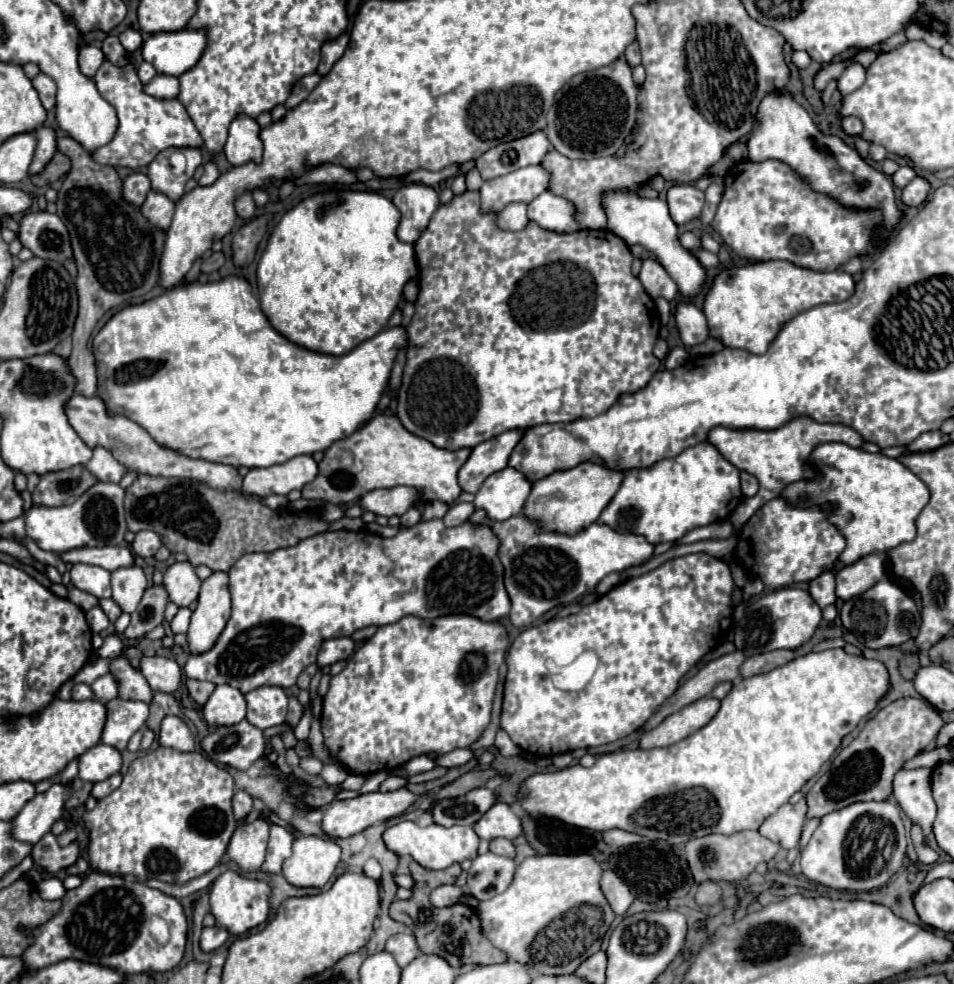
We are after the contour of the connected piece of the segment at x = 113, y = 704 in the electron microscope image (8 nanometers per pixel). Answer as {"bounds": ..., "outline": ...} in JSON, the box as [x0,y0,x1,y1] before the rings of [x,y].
{"bounds":[101,698,149,750],"outline":[[[115,698],[105,706],[107,706],[107,722],[103,728],[101,742],[117,750],[125,750],[129,738],[145,726],[149,716],[149,704]]]}

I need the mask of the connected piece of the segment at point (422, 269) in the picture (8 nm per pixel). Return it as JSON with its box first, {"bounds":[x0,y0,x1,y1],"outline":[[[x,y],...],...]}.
{"bounds":[397,190,661,450],"outline":[[[465,190],[431,216],[427,230],[415,242],[419,264],[419,298],[415,302],[415,316],[407,326],[407,364],[397,396],[397,418],[411,434],[429,440],[437,448],[459,450],[473,448],[507,430],[523,430],[545,422],[571,422],[575,418],[589,418],[603,414],[619,394],[637,392],[659,370],[661,360],[653,356],[653,346],[659,338],[659,314],[655,302],[643,290],[641,282],[631,274],[633,256],[629,246],[609,230],[579,230],[573,234],[557,234],[529,222],[521,232],[509,232],[497,226],[497,212],[481,210],[481,196],[477,190]]]}

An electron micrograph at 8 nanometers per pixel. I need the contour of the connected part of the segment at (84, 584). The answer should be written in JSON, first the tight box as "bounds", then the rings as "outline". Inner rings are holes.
{"bounds":[71,564,111,598],"outline":[[[75,564],[71,568],[71,582],[97,598],[111,598],[111,572],[101,566]]]}

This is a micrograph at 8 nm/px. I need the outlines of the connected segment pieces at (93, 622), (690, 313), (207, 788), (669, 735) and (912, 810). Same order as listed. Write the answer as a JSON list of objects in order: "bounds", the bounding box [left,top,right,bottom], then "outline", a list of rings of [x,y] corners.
[{"bounds":[87,606,109,632],"outline":[[[97,606],[91,608],[91,610],[87,610],[87,622],[89,622],[89,626],[91,626],[93,632],[101,632],[101,630],[105,630],[109,626],[109,618]]]},{"bounds":[675,302,709,346],"outline":[[[679,302],[677,312],[675,312],[675,322],[679,328],[679,336],[685,346],[695,346],[707,340],[709,330],[707,330],[707,320],[703,310],[699,310],[693,302]]]},{"bounds":[83,746,237,886],"outline":[[[165,746],[139,756],[123,776],[121,786],[107,798],[99,800],[95,810],[85,812],[83,820],[89,828],[89,862],[93,870],[135,876],[139,880],[157,878],[169,884],[183,886],[193,878],[209,872],[223,858],[229,838],[237,828],[237,820],[231,808],[235,794],[233,776],[211,762],[201,752],[179,752]]]},{"bounds":[639,698,719,750],"outline":[[[701,698],[685,706],[683,710],[667,716],[659,726],[645,732],[639,740],[639,748],[651,750],[659,746],[671,746],[687,738],[689,734],[697,732],[701,726],[705,726],[715,716],[717,710],[719,710],[719,700]]]},{"bounds":[893,768,937,836],"outline":[[[901,768],[893,778],[893,796],[905,814],[923,828],[925,836],[931,832],[937,814],[931,794],[931,774],[931,768]]]}]

